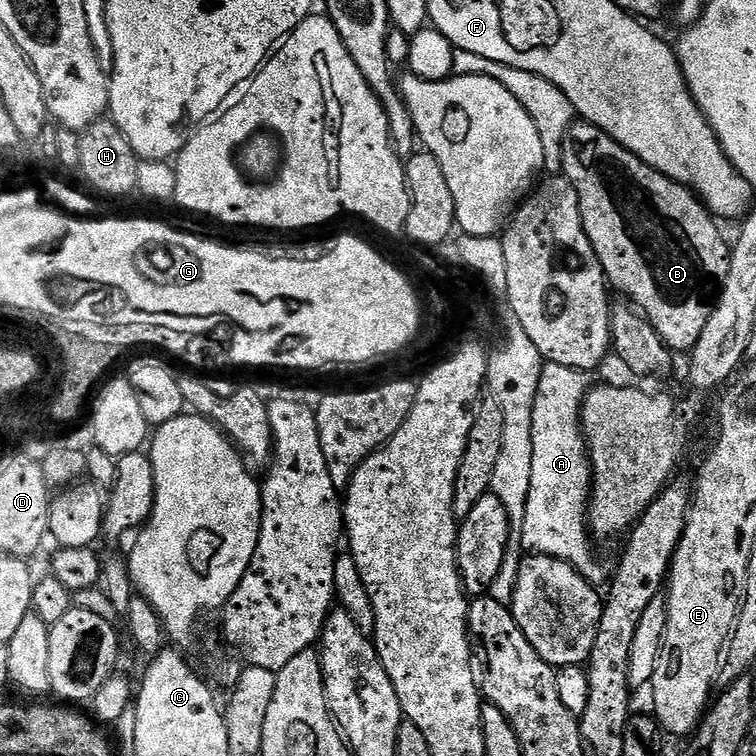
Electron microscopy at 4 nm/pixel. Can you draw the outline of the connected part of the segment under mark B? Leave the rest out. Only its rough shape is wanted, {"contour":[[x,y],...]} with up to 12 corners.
{"contour":[[589,120],[563,179],[611,287],[691,353],[730,266],[692,191]]}

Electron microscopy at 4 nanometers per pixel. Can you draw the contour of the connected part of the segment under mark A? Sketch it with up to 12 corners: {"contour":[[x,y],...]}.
{"contour":[[548,362],[534,398],[525,553],[591,584],[592,462],[581,369]]}

